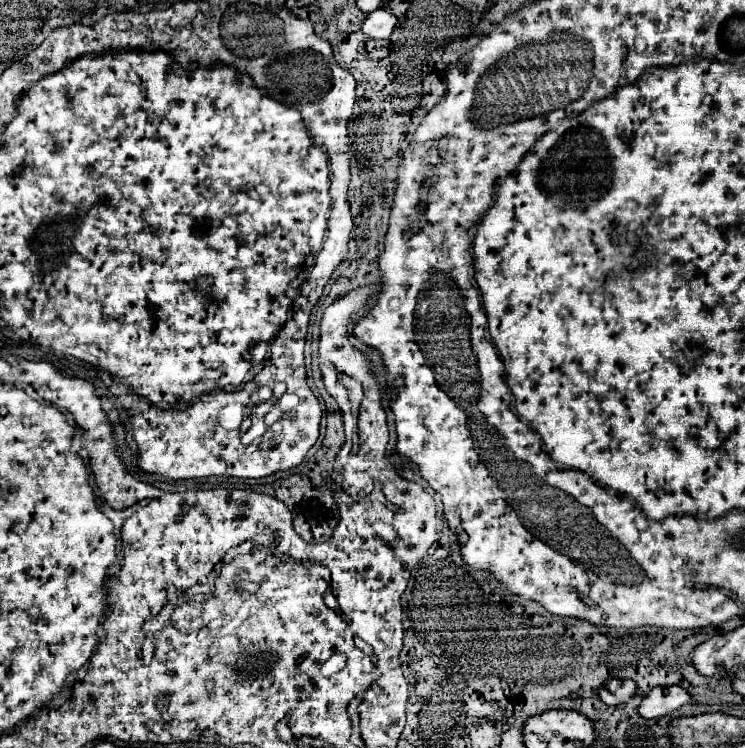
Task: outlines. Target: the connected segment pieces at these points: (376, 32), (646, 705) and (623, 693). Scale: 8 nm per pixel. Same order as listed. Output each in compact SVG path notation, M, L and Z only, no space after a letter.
M377 9L367 15L363 23L363 33L371 39L389 39L395 23L397 23L397 17L393 13L389 13L387 9Z
M655 687L639 705L639 715L643 715L645 719L657 719L665 717L671 711L677 711L687 703L691 703L691 695L683 687Z
M615 679L615 681L609 681L607 685L603 685L603 689L599 689L599 697L605 705L617 707L617 705L627 703L635 695L635 691L637 691L637 685L633 681Z

